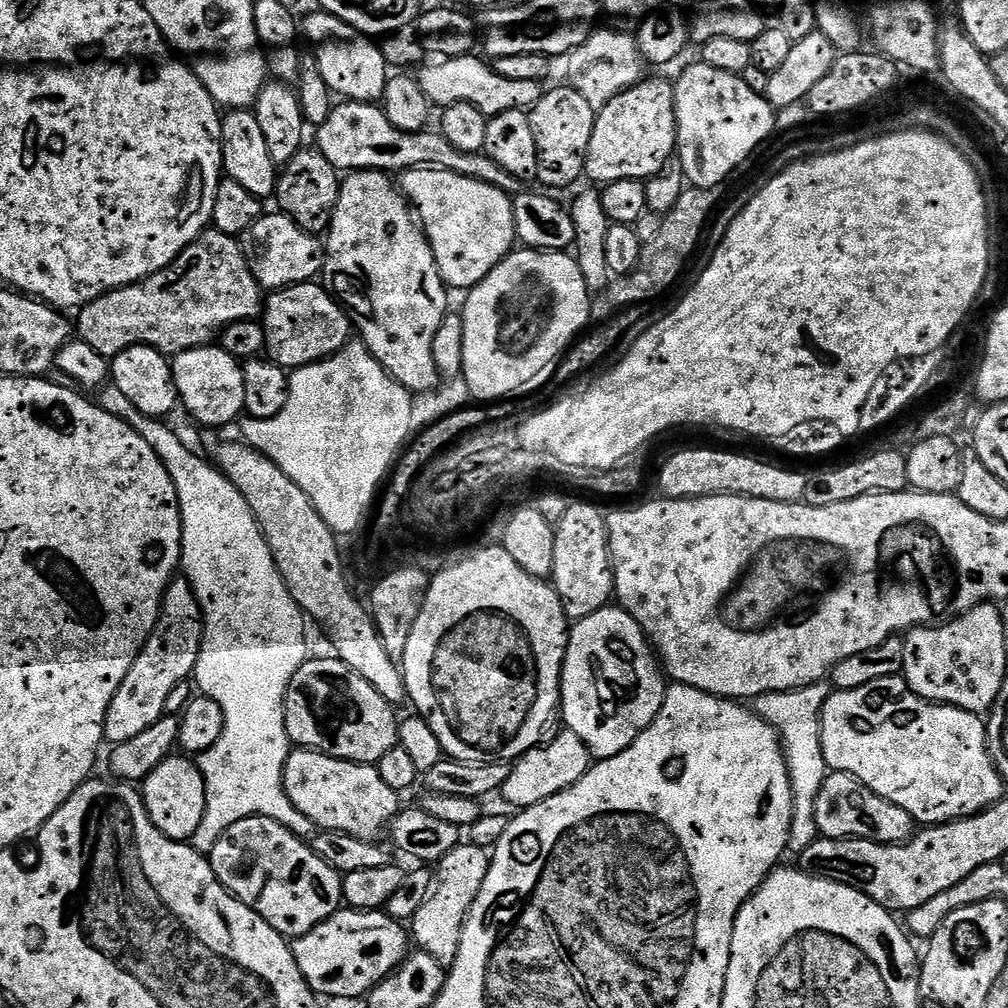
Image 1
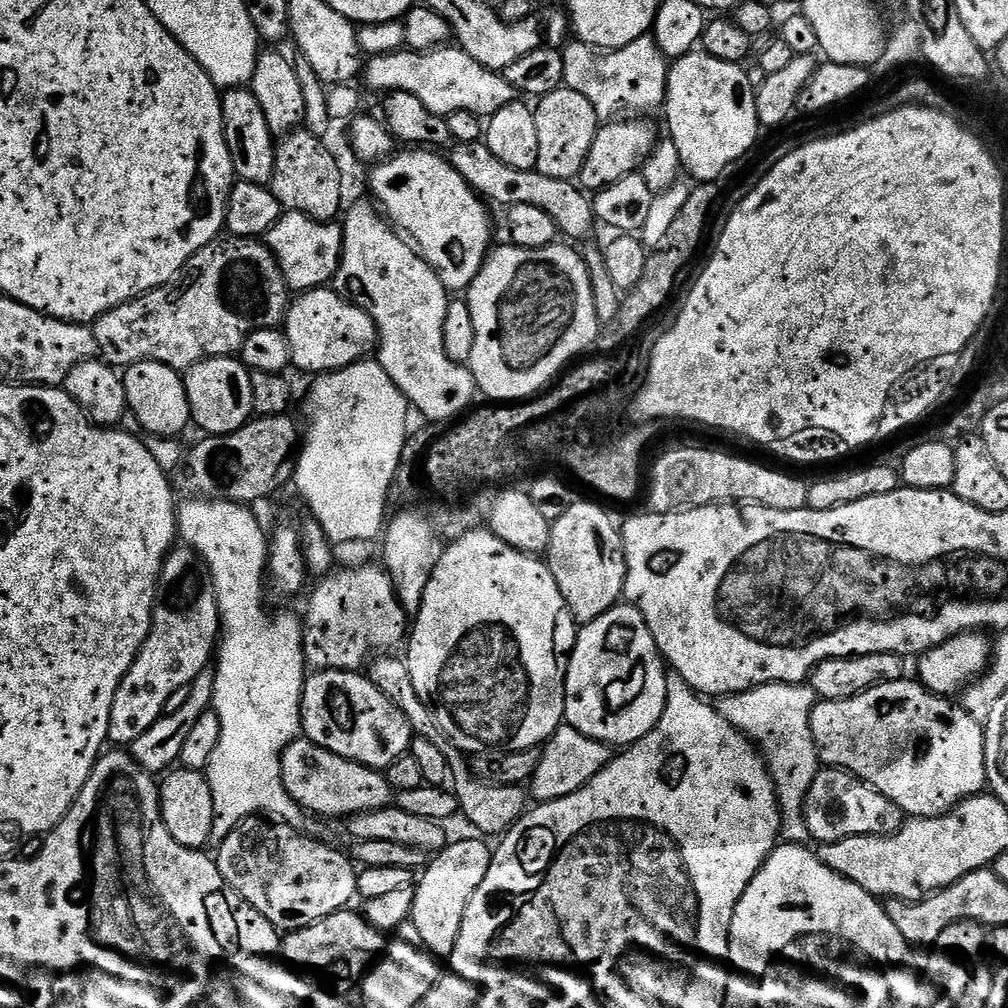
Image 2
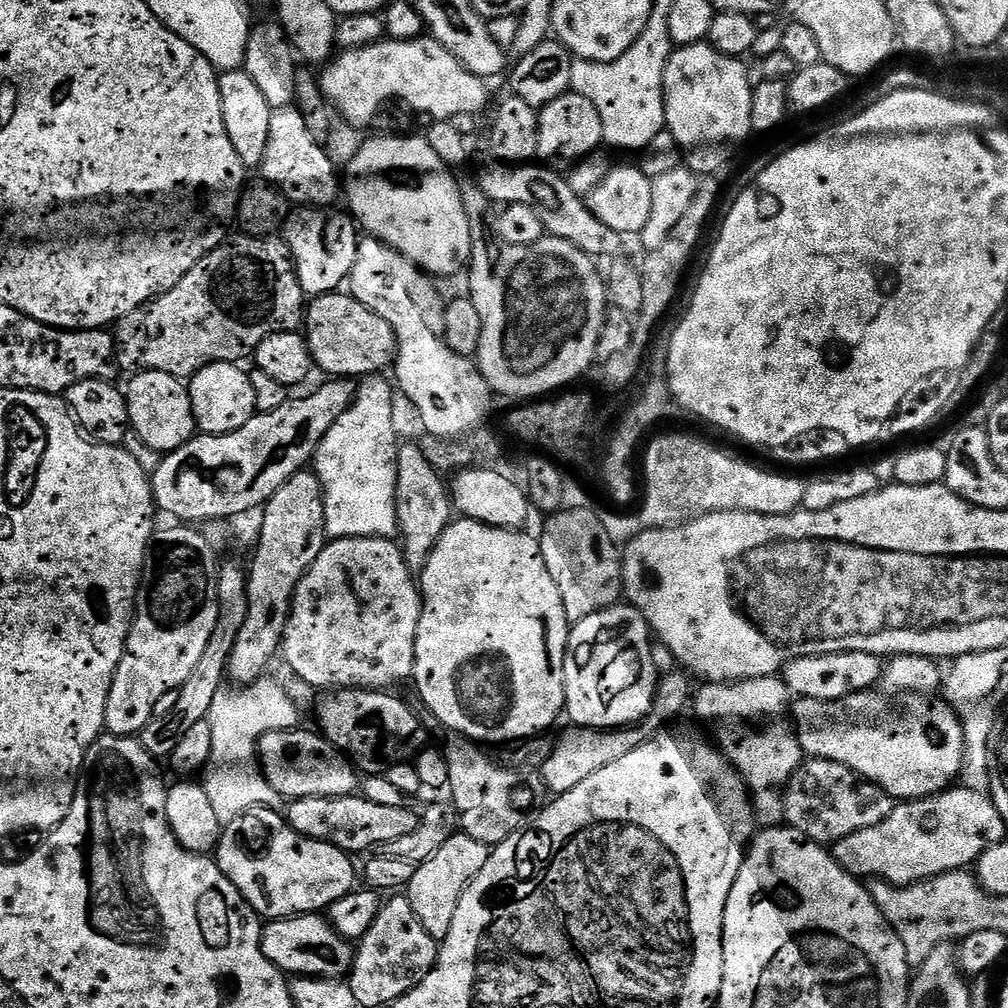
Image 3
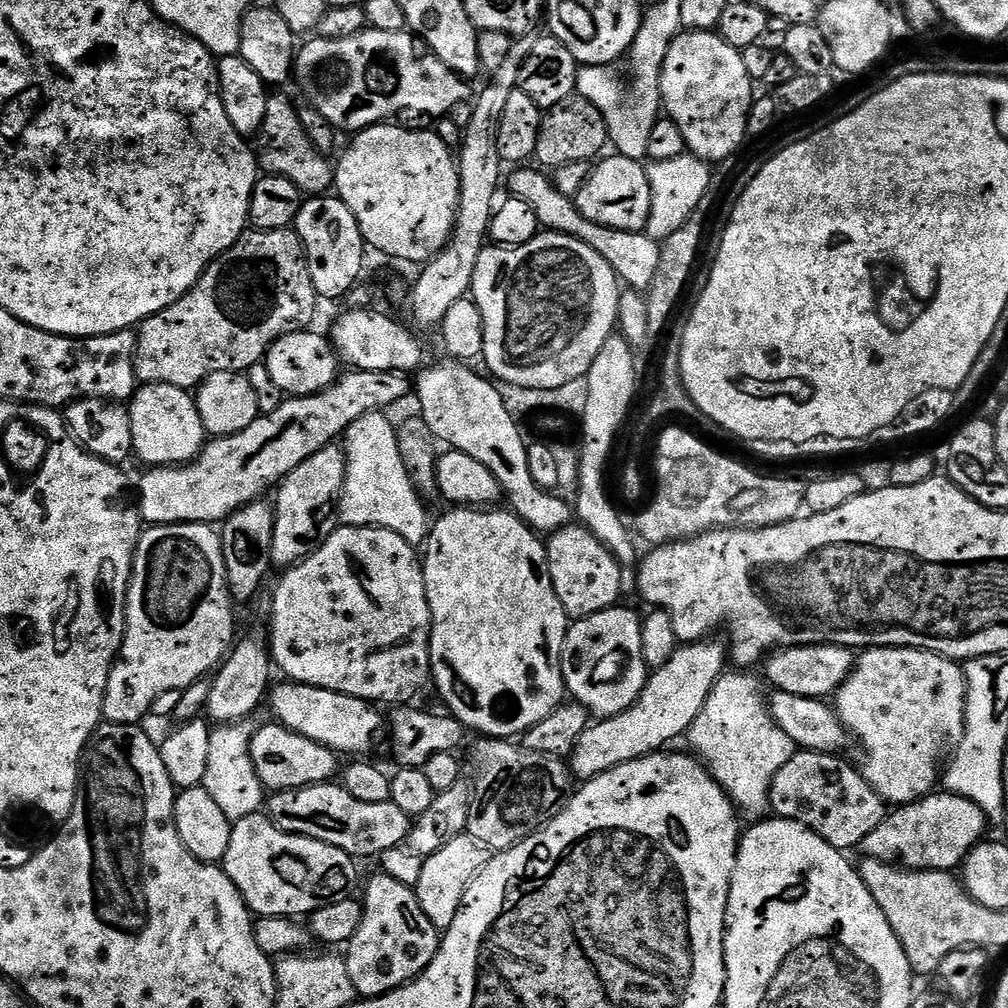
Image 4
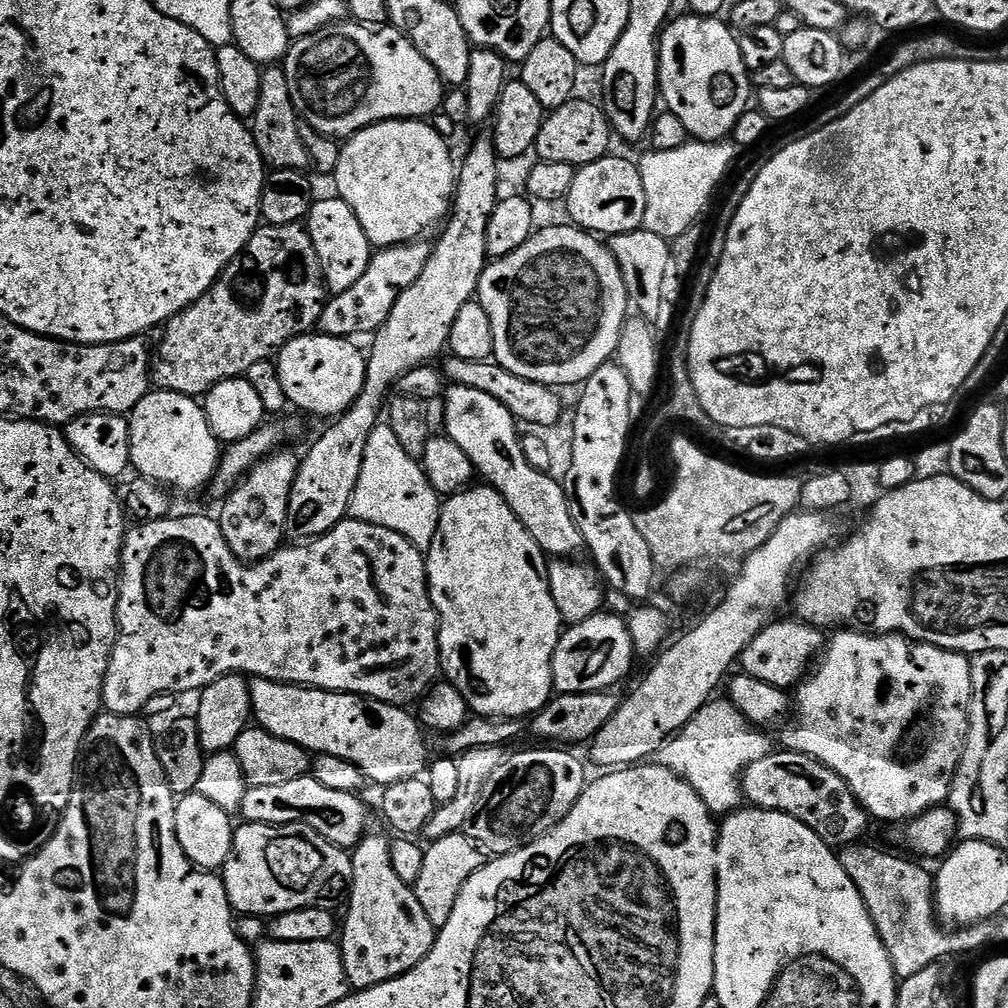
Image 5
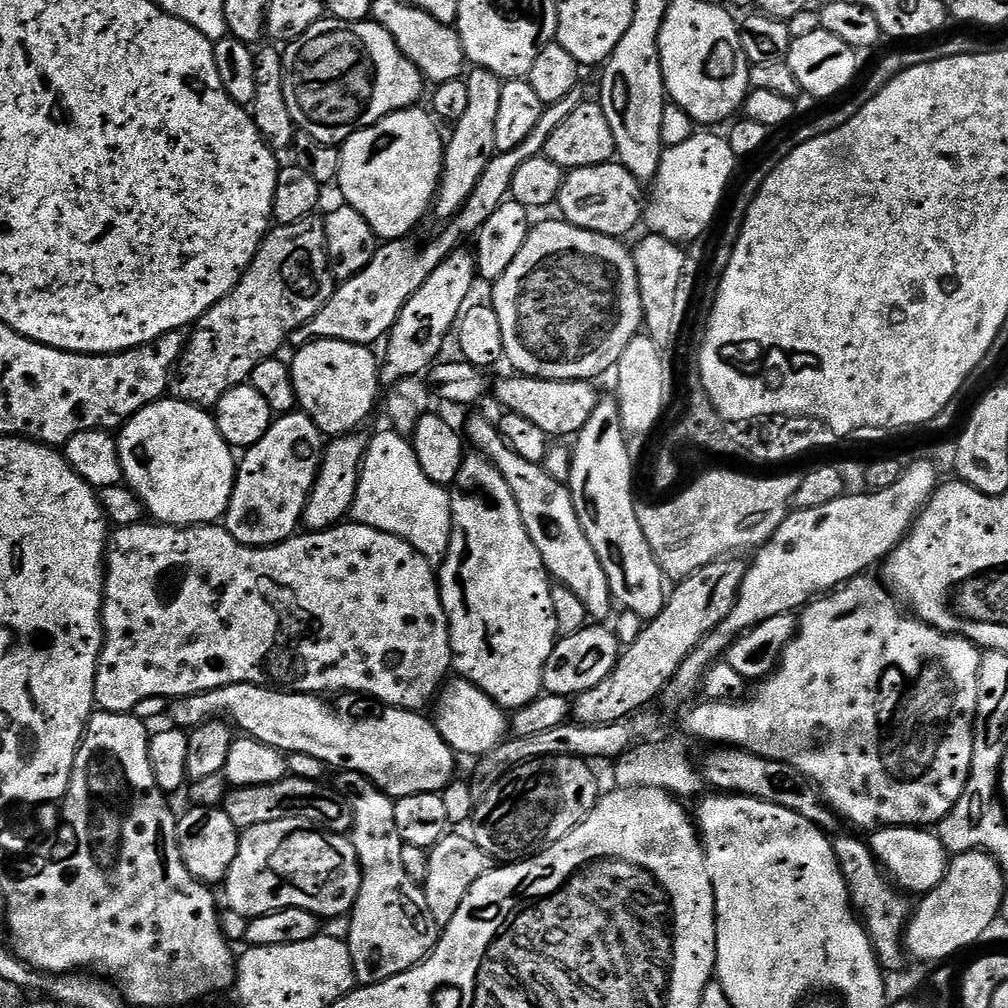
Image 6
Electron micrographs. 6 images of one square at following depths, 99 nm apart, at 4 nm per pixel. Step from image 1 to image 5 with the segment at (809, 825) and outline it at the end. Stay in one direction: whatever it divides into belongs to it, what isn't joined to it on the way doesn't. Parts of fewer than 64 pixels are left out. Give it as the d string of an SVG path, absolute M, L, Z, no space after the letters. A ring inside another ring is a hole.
M718 698L709 701L683 730L664 744L654 760L687 781L713 815L725 816L737 811L743 803L741 780L745 769L774 750L774 744L764 734L753 728L727 699Z

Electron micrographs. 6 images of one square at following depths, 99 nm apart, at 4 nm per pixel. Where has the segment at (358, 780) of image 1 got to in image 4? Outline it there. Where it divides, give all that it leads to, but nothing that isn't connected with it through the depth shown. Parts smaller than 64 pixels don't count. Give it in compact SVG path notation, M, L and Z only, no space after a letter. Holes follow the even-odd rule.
M279 722L264 724L252 733L250 758L254 762L256 777L269 793L289 792L295 788L307 788L310 784L326 784L337 775L337 753L302 734L292 732Z

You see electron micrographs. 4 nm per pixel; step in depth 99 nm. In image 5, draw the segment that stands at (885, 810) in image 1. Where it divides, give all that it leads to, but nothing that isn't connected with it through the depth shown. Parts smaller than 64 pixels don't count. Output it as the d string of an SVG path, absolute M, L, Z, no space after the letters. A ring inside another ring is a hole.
M773 750L768 756L754 762L745 769L742 777L743 799L753 808L764 808L773 814L789 816L794 818L796 823L810 826L814 834L822 842L828 844L829 849L839 850L848 844L855 844L861 839L860 836L870 825L868 812L854 796L854 790L846 786L846 782L830 766L818 762L812 756L798 754L787 750Z

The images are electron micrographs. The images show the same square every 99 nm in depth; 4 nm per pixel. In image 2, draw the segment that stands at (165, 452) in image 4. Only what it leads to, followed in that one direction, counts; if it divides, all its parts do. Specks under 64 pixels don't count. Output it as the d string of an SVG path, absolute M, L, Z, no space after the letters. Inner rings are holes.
M143 360L123 369L122 379L128 412L135 416L139 427L149 437L179 437L184 427L192 424L192 407L186 394L183 375L162 362Z

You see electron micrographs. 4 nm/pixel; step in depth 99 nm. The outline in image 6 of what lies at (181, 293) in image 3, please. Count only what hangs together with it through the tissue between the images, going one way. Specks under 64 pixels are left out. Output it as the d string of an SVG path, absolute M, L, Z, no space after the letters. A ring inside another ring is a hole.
M319 215L273 227L260 241L260 249L234 290L191 329L192 336L190 332L170 385L171 395L205 410L215 409L222 394L245 383L258 362L273 359L291 332L307 326L337 287L328 261L324 221Z

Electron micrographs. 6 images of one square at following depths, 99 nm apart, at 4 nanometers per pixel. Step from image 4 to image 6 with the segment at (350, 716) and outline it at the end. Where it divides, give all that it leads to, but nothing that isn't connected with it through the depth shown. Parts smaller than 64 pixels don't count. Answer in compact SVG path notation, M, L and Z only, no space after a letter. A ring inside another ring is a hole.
M227 684L221 688L215 688L209 692L199 692L197 696L182 696L173 699L170 704L171 723L177 728L191 730L197 728L198 725L206 723L208 720L219 720L223 718L225 721L231 722L241 733L247 734L252 739L258 742L266 742L266 746L274 746L279 752L291 754L297 752L298 754L310 754L310 758L318 758L329 769L339 770L341 772L357 772L366 777L370 782L374 782L382 789L382 791L391 796L393 800L398 801L406 798L410 794L430 794L431 792L443 792L445 786L457 775L456 760L458 761L457 753L453 752L452 748L444 741L442 734L438 734L435 723L431 719L428 720L416 710L409 710L407 708L390 708L387 706L381 707L381 712L376 712L373 716L351 716L348 712L339 712L336 708L331 708L327 704L327 699L321 698L316 694L305 694L302 692L294 692L291 690L277 690L272 686L265 686L262 684Z

